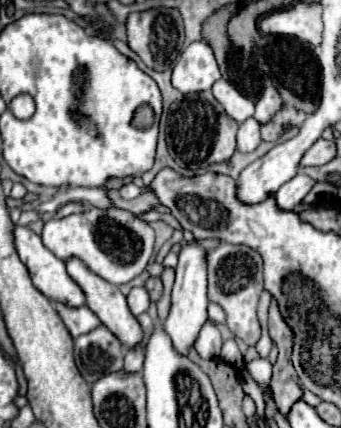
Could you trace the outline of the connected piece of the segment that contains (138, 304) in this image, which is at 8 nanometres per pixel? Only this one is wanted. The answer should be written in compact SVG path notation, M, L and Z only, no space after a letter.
M132 288L132 290L128 292L126 300L128 300L128 308L130 308L130 312L132 312L134 316L146 312L148 306L150 306L150 298L148 298L146 288Z

